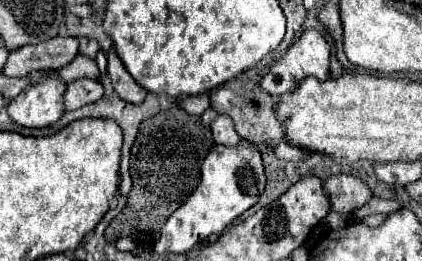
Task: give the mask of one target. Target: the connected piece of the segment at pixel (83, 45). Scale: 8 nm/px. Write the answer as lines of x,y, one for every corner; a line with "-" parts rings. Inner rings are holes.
78,37
80,41
80,53
88,55
88,57
96,57
96,51
100,49
100,45
94,41
94,39
88,39
88,37

